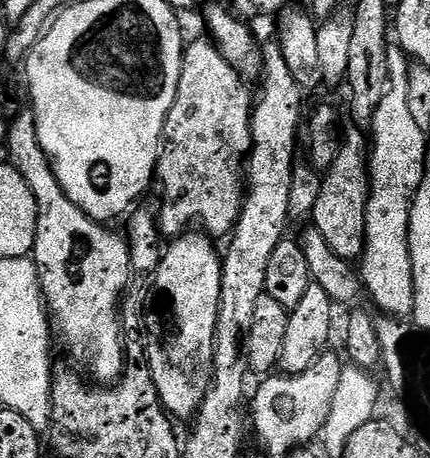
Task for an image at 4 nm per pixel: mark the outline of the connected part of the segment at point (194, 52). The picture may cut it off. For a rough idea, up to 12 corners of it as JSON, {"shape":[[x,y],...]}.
{"shape":[[214,41],[184,48],[155,164],[164,238],[226,238],[253,93]]}

